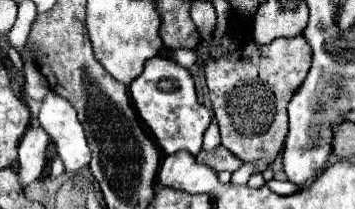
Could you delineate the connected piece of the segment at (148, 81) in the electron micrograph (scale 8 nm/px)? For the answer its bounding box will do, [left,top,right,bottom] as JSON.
[130,55,212,155]

